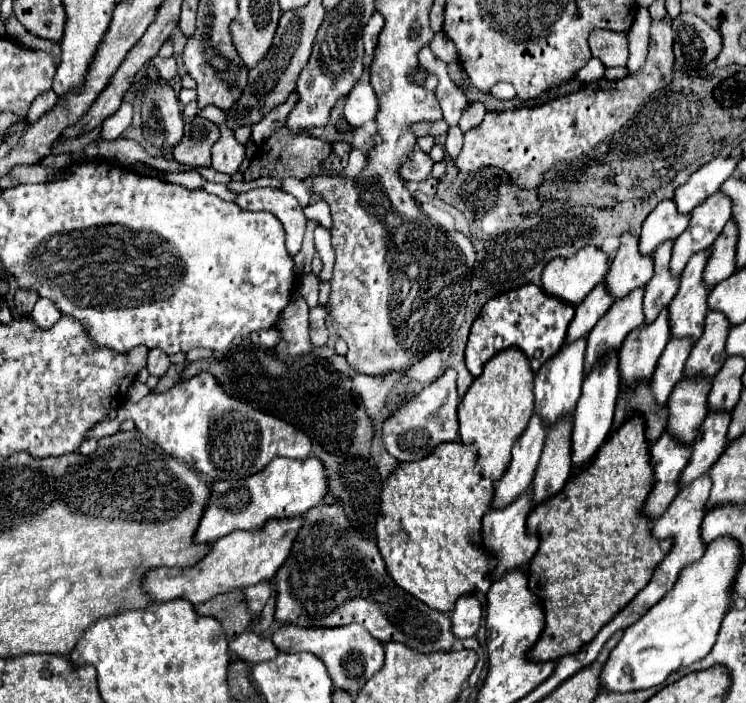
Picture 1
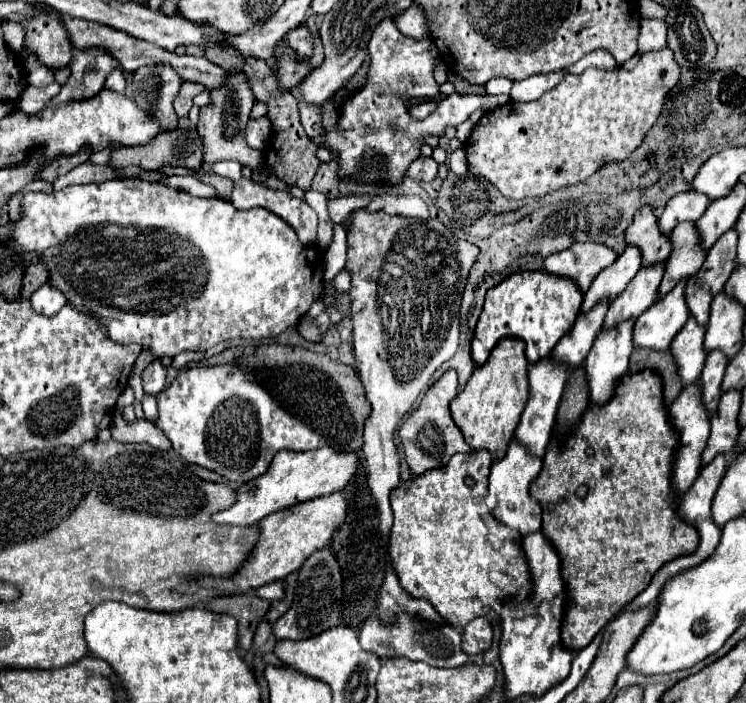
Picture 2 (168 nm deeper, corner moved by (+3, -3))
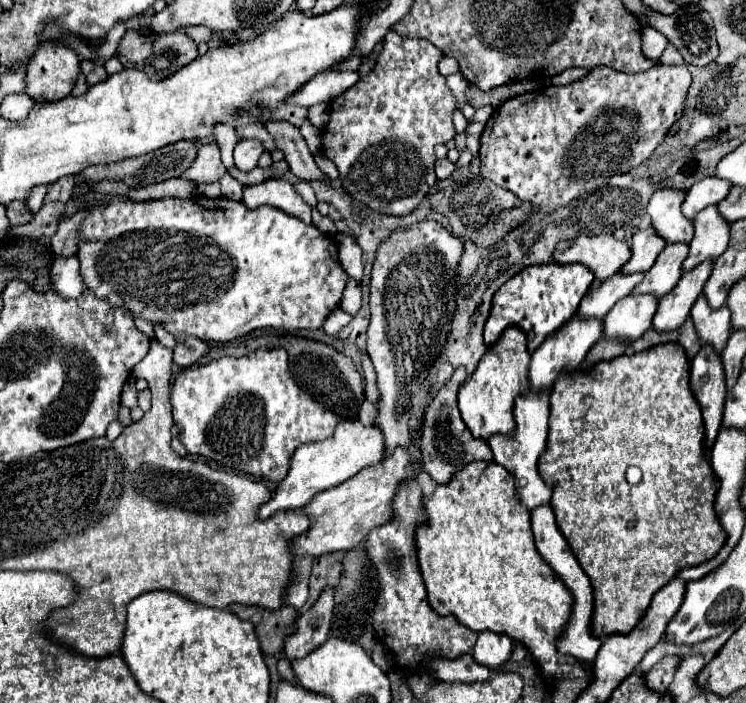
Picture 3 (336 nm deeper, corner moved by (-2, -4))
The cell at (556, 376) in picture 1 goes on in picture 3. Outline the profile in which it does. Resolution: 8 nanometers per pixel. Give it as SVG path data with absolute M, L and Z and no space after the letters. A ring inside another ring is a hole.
M634 272L634 274L614 274L602 282L594 280L592 286L588 288L588 292L584 294L578 312L586 318L604 318L610 308L624 296L628 296L634 286L638 286L642 282L644 274L642 272Z

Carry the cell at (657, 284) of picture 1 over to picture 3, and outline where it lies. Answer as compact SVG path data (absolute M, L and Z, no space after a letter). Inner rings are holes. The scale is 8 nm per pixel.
M708 206L694 218L696 234L690 242L690 254L684 262L684 270L692 270L708 258L718 258L728 246L730 222L718 214L718 206Z

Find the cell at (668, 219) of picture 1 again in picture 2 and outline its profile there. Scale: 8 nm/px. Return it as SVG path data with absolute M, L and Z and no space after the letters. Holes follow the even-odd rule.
M693 191L679 193L665 205L665 211L657 219L657 227L663 235L669 235L679 223L697 221L697 217L705 213L707 205L709 205L709 199L701 193L693 193Z

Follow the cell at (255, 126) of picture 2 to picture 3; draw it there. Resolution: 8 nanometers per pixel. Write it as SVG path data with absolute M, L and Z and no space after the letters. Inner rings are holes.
M240 140L234 148L234 164L238 170L252 170L258 166L264 146L260 140Z

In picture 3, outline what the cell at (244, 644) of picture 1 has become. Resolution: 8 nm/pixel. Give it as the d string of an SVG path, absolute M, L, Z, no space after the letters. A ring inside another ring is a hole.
M280 660L280 662L278 662L278 672L280 672L280 676L282 676L286 682L290 682L290 684L296 684L296 686L298 686L298 680L296 680L294 670L292 670L292 666L290 666L290 662L288 662L288 660Z

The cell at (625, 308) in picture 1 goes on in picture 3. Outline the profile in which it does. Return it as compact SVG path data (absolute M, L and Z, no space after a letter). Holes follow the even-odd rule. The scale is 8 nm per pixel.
M686 242L668 244L660 252L660 258L654 262L654 266L644 274L640 286L634 288L634 294L656 294L656 296L668 294L682 276L682 262L686 260L686 254L688 254Z

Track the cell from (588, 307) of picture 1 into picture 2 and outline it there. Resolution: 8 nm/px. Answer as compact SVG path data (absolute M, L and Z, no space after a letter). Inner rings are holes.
M637 247L625 249L609 269L601 271L595 277L593 285L583 297L581 313L587 313L589 307L599 305L601 301L613 301L617 295L621 295L639 269L641 269L641 253L637 251Z

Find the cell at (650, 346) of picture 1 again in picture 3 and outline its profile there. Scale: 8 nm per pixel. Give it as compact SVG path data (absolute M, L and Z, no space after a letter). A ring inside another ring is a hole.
M712 260L700 262L698 268L682 274L680 282L676 284L676 288L670 294L660 298L660 304L658 304L658 310L654 316L656 330L668 332L668 330L676 330L678 326L684 324L684 320L690 316L692 304L704 290L706 278L710 278L712 266L714 266Z

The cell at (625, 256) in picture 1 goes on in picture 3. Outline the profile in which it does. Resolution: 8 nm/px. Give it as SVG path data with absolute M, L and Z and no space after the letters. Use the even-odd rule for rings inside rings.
M660 188L654 192L648 204L652 226L668 244L680 240L690 242L690 238L694 238L694 224L690 218L682 214L684 198L686 198L686 190Z

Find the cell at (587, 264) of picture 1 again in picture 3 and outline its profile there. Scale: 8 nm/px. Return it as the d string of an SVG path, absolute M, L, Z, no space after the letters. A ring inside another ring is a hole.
M612 234L576 236L572 240L558 242L554 250L554 260L558 264L586 264L598 280L614 276L630 256L630 246L624 240L616 240Z

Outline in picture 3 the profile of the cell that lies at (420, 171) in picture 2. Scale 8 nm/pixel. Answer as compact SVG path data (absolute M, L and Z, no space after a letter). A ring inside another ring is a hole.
M448 158L436 160L436 176L438 176L438 180L450 178L450 174L454 172L454 168L456 168L456 164L452 164Z

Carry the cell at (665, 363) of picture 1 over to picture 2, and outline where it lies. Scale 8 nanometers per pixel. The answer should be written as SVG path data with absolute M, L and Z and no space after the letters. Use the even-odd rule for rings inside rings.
M689 317L689 321L675 335L675 339L669 347L669 353L673 355L677 375L679 375L679 381L683 387L695 383L705 365L707 353L703 349L703 335L705 335L705 327L697 325L697 321L693 321L693 317Z

